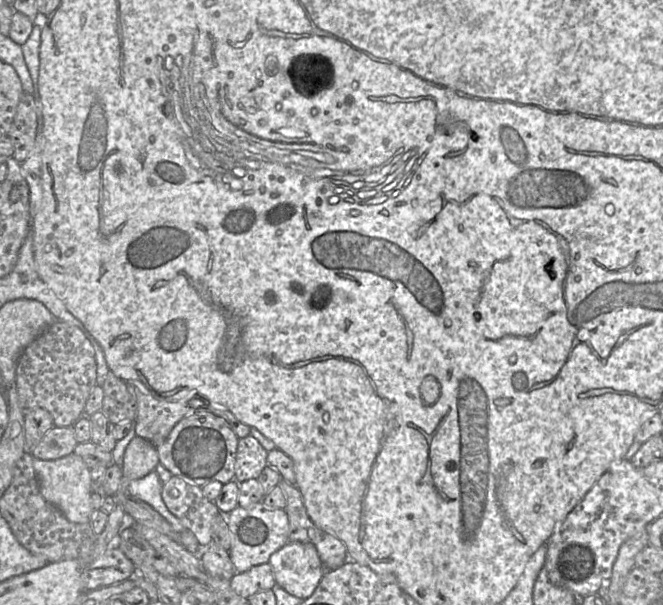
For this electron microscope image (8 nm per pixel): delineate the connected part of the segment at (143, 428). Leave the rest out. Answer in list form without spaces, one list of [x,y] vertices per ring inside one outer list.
[[[126,383],[129,391],[135,395],[137,401],[137,415],[134,420],[134,432],[136,436],[151,442],[155,446],[161,444],[168,437],[174,426],[181,419],[192,413],[199,412],[211,413],[217,417],[224,419],[239,439],[251,436],[251,427],[243,424],[229,410],[219,404],[212,403],[203,395],[195,394],[191,397],[186,397],[185,399],[178,402],[160,401],[152,397],[151,395],[144,394],[133,383]]]

